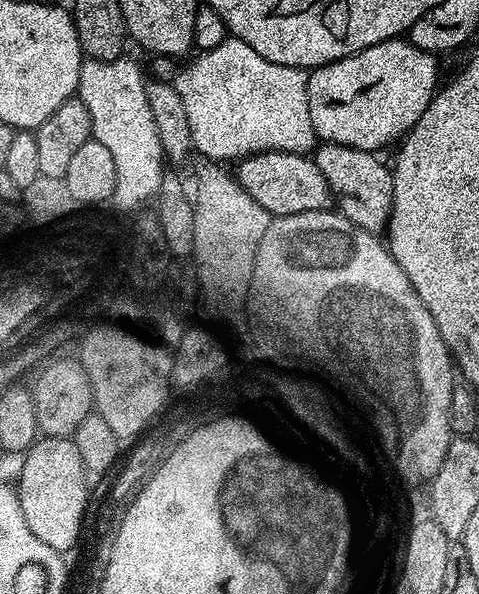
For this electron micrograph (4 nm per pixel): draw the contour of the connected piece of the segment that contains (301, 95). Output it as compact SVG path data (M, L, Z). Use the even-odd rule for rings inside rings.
M225 37L221 43L201 50L198 55L189 67L179 68L174 84L186 107L192 146L197 152L201 151L204 159L236 161L259 151L289 151L302 155L317 146L318 136L310 117L308 100L309 72L305 68L268 61L249 43L235 37Z

